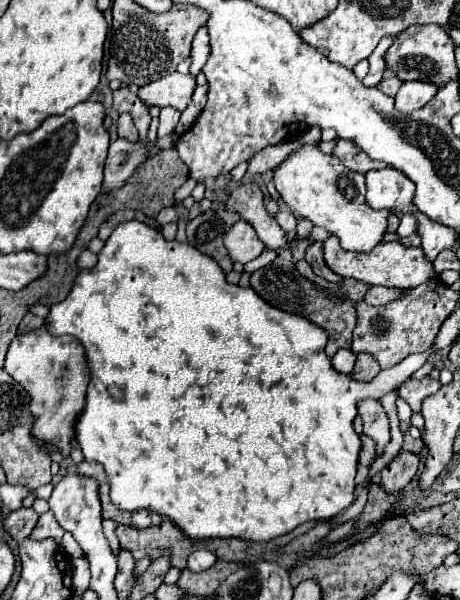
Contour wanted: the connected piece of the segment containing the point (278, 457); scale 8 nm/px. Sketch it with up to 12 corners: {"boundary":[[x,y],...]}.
{"boundary":[[121,222],[45,320],[111,502],[269,542],[355,500],[327,332]]}

